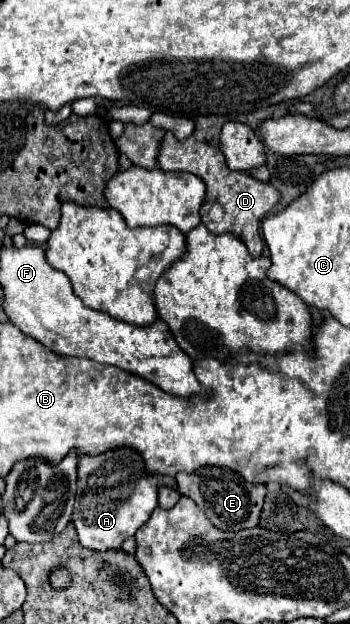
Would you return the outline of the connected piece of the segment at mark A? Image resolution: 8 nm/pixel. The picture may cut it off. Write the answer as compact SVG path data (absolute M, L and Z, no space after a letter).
M121 446L101 454L79 456L79 480L73 510L73 524L81 546L91 550L119 550L123 540L135 536L151 512L157 508L157 476L147 474L143 456L131 448Z

